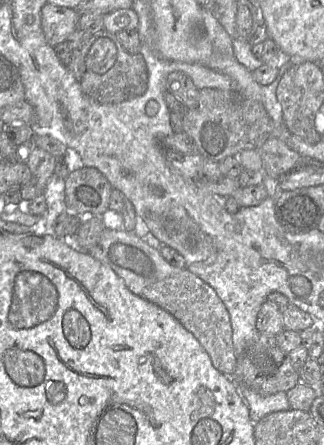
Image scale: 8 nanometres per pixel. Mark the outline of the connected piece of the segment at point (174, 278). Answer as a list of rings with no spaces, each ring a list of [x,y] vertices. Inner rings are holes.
[[[105,229],[98,242],[88,251],[95,259],[110,267],[127,288],[135,295],[152,302],[174,316],[200,342],[209,354],[214,367],[228,377],[232,377],[236,366],[236,356],[232,340],[230,315],[215,290],[194,275],[187,268],[178,268],[167,262],[158,247],[148,238],[141,238],[135,232]]]

